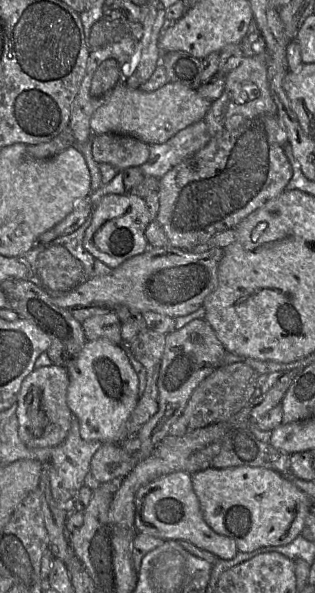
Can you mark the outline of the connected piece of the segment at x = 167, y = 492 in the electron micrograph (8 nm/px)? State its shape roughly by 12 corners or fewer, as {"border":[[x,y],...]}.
{"border":[[168,474],[140,488],[139,533],[186,540],[232,559],[232,538],[206,523],[192,474]]}

